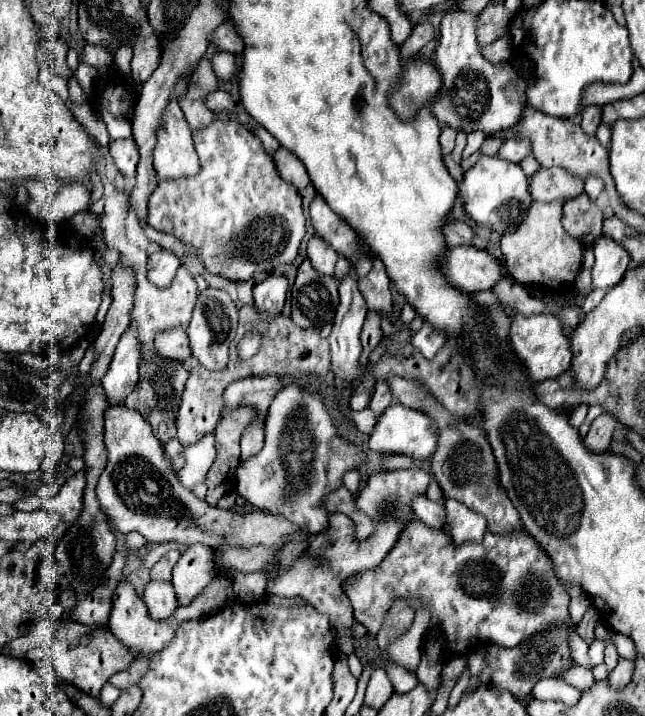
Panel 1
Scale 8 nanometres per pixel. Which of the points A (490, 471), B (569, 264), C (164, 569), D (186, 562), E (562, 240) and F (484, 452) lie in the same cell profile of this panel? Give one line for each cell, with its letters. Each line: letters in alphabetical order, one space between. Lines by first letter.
A F
B E
C
D

